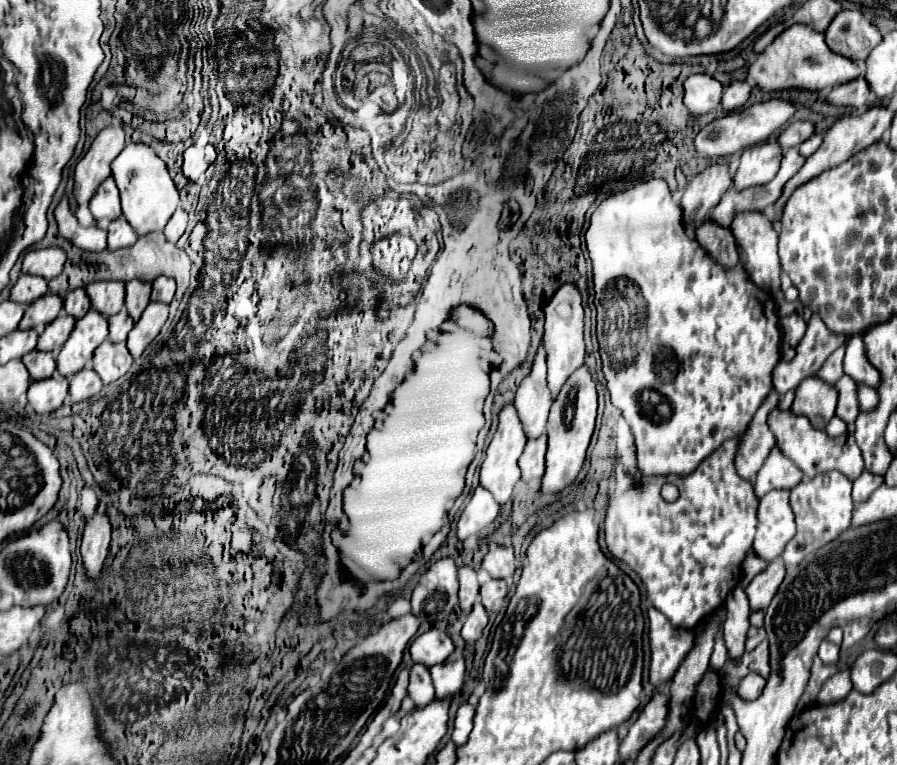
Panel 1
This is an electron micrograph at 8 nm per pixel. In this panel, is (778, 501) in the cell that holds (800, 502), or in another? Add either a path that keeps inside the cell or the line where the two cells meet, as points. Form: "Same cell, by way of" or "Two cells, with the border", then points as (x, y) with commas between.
Two cells, with the border (781, 558), (784, 549), (788, 547), (789, 542), (797, 533), (795, 515), (789, 502), (790, 490)

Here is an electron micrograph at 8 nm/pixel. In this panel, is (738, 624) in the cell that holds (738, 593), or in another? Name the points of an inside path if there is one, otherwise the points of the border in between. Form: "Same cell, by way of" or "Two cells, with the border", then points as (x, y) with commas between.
Same cell, by way of (740, 613)

